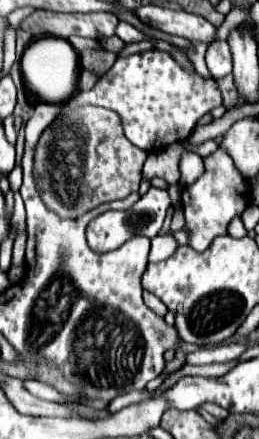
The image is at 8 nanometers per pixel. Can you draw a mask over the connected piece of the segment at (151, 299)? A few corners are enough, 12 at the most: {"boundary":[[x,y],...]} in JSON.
{"boundary":[[144,290],[144,302],[152,308],[158,316],[168,312],[158,296]]}

